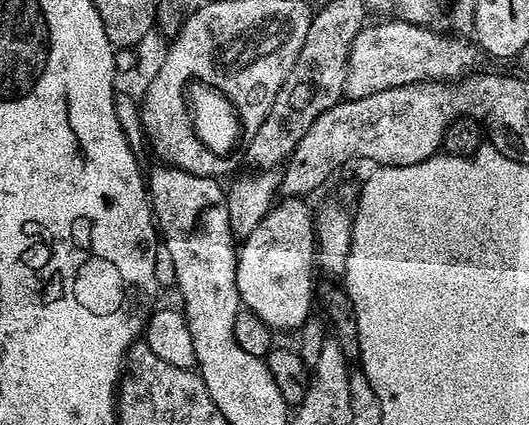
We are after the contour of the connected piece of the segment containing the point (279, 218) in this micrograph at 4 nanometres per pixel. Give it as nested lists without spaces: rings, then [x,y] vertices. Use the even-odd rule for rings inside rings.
[[[284,199],[279,203],[273,204],[272,208],[269,209],[268,214],[266,214],[266,216],[256,224],[254,231],[243,238],[244,245],[242,241],[242,244],[238,249],[238,258],[236,262],[236,286],[240,292],[241,306],[243,306],[247,312],[254,314],[258,319],[262,319],[262,323],[273,331],[279,331],[279,329],[293,329],[293,331],[299,330],[312,313],[310,312],[312,309],[312,265],[314,269],[314,254],[317,252],[318,242],[316,239],[316,230],[314,228],[314,213],[311,208],[308,210],[306,202],[307,200],[304,199]]]

